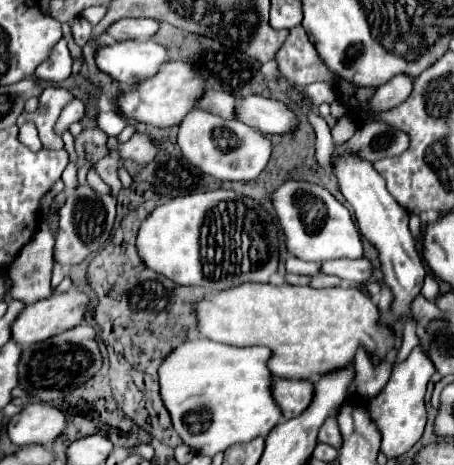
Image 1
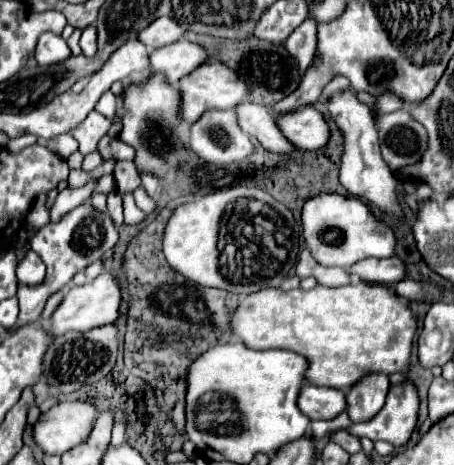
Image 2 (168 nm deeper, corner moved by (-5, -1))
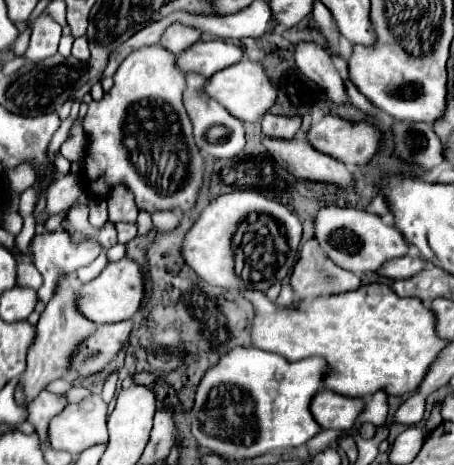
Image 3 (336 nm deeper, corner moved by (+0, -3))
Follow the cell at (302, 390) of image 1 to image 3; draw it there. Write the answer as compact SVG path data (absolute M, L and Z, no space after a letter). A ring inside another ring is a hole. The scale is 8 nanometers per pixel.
M319 391L311 403L311 413L323 429L351 429L357 417L363 413L365 401L339 395L335 391Z

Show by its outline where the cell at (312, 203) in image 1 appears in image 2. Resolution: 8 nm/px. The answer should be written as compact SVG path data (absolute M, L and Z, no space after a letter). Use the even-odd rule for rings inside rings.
M320 193L304 201L302 225L306 245L320 265L350 267L352 263L366 257L392 257L394 255L394 233L384 223L376 221L370 209L356 197L338 193Z

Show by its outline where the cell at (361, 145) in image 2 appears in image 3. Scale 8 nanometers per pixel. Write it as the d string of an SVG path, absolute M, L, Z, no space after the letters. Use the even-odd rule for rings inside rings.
M309 41L297 43L295 45L295 61L297 61L297 67L311 81L315 81L319 87L325 89L329 101L333 101L335 105L349 101L345 83L343 83L339 71L335 69L331 55L321 45L309 43Z

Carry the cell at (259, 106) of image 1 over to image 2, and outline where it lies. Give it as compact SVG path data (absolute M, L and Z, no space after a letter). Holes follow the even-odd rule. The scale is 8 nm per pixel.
M310 105L296 109L296 113L286 113L284 117L274 113L274 119L284 137L288 137L288 141L298 149L320 149L328 141L330 133L324 117Z

